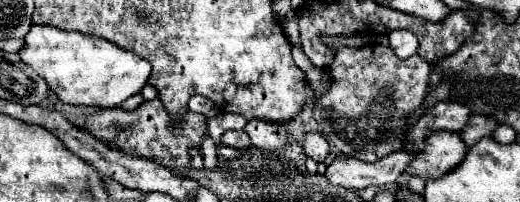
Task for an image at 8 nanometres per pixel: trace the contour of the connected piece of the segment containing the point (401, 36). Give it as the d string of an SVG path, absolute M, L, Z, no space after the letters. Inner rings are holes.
M393 31L389 33L389 47L395 51L397 57L407 59L417 53L419 41L411 31Z

